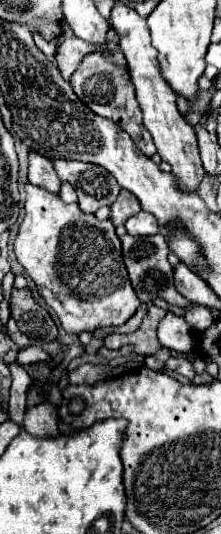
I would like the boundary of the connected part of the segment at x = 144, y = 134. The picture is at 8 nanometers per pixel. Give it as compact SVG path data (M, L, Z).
M114 46L114 54L112 56L104 56L100 52L92 52L88 56L84 56L84 60L80 62L80 66L76 68L76 72L70 78L72 90L76 92L76 96L98 116L110 118L112 122L116 122L120 128L124 128L124 132L130 134L130 138L134 140L134 144L146 154L152 156L156 154L156 146L152 142L152 138L148 138L148 130L144 130L142 124L142 116L140 116L140 106L138 100L134 96L134 86L130 82L130 76L126 74L126 60L124 54L120 54L118 46Z

